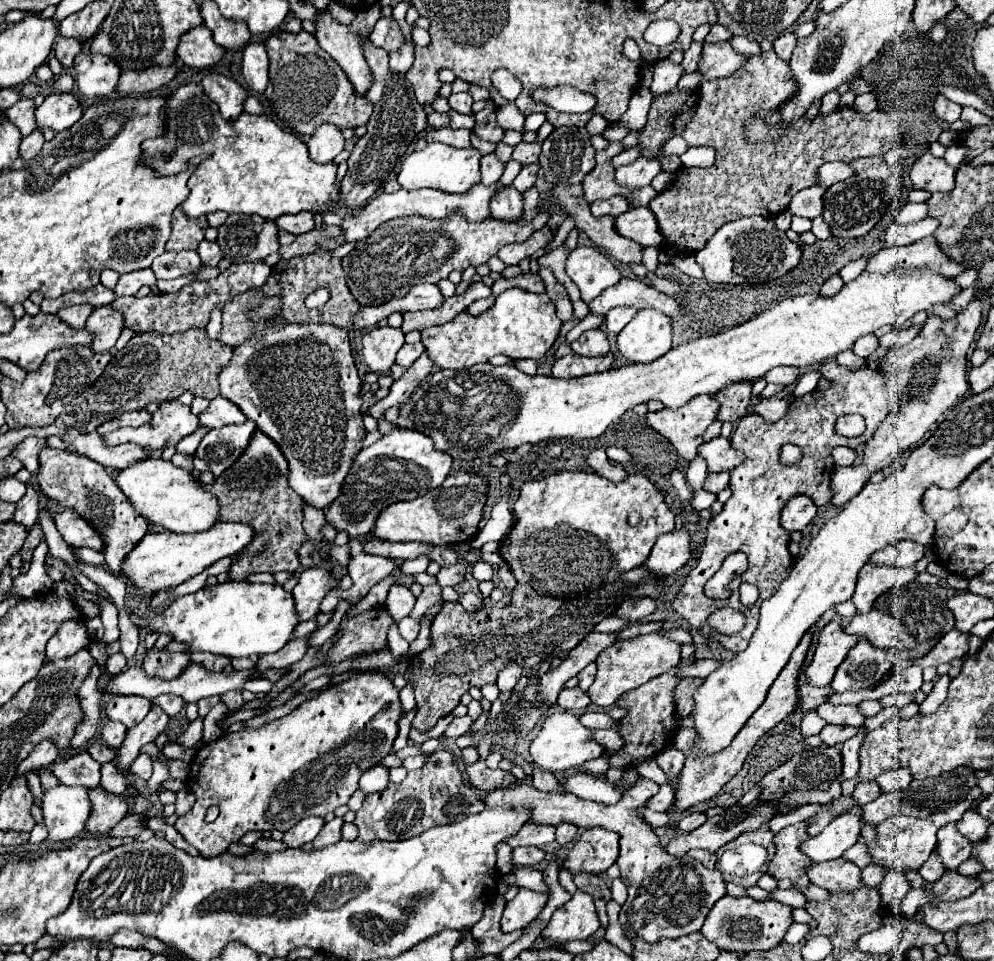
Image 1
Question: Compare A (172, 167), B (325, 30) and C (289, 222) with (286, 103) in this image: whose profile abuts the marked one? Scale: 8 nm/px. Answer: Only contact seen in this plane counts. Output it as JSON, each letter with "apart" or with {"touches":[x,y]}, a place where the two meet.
{"A":{"touches":[290,131]},"B":{"touches":[338,66]},"C":"apart"}

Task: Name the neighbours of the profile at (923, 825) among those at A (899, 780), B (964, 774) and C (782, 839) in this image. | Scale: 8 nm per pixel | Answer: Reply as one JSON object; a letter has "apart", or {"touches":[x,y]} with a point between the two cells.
{"A":"apart","B":{"touches":[931,814]},"C":"apart"}

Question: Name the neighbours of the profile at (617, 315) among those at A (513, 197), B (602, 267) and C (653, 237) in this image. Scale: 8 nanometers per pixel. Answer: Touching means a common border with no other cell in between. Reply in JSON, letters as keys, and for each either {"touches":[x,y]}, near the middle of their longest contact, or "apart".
{"A":"apart","B":"apart","C":"apart"}

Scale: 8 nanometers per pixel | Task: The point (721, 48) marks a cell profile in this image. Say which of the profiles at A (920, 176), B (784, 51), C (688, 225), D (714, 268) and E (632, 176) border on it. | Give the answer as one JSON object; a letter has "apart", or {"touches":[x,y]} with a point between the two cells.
{"A":"apart","B":"apart","C":{"touches":[728,75]},"D":"apart","E":"apart"}

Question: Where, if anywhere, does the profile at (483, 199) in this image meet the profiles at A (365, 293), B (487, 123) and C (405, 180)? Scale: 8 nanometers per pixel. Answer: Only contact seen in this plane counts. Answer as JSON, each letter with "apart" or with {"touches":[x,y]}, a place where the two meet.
{"A":{"touches":[423,217]},"B":"apart","C":{"touches":[440,189]}}

